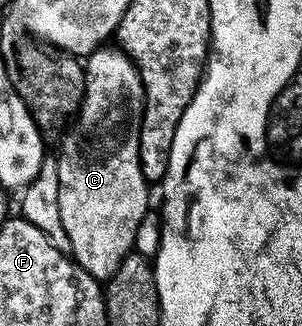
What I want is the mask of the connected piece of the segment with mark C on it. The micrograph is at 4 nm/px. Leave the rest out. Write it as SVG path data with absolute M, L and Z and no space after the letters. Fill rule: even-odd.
M101 47L93 53L87 54L84 66L84 94L80 100L80 107L71 118L70 124L63 130L64 138L60 141L60 153L55 154L58 163L58 215L62 215L62 227L66 231L66 239L70 239L70 256L76 264L84 268L89 275L97 279L112 277L118 269L118 263L134 249L134 235L138 233L138 223L142 223L142 215L150 212L148 205L149 182L145 181L140 166L140 124L144 118L144 84L136 64L126 56L119 47Z

